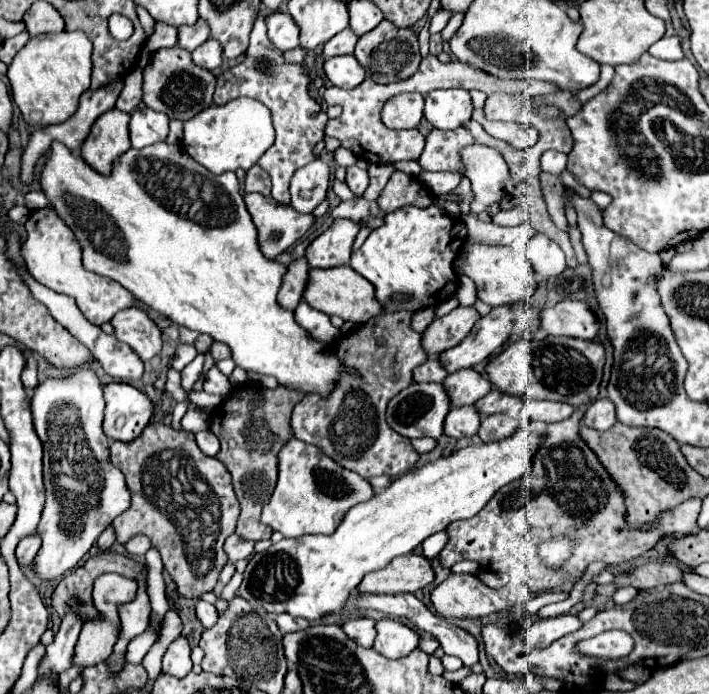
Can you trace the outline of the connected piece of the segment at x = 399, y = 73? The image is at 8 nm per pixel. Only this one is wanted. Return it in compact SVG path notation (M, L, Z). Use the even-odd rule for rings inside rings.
M386 19L378 27L374 27L374 31L358 39L354 55L358 63L366 69L368 77L372 77L378 83L394 83L394 81L408 79L418 71L422 59L418 51L418 35L412 29L398 29Z

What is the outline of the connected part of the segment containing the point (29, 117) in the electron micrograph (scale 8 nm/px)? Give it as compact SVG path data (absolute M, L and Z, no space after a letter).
M82 31L44 33L32 37L18 51L8 67L12 99L18 105L26 123L46 127L66 121L78 107L80 95L90 87L92 73L92 41Z

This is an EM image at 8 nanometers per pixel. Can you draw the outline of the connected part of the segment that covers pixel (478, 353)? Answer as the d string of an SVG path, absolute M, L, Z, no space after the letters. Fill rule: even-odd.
M508 305L494 307L486 317L480 317L480 321L474 325L474 329L460 345L440 355L446 371L454 373L458 369L470 369L480 361L488 359L510 339L512 329L514 329L512 309Z

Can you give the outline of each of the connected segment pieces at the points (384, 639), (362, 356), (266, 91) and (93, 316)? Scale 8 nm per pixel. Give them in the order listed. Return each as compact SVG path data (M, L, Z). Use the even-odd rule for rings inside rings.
M380 619L376 623L376 629L378 629L378 637L376 637L374 649L390 659L406 657L418 647L418 641L420 641L418 633L400 621Z
M412 311L386 313L336 339L332 347L334 353L348 367L356 367L362 375L346 375L330 399L304 395L292 411L292 429L296 439L316 445L336 463L342 463L342 467L358 471L364 477L400 477L416 467L420 455L412 447L410 439L402 437L386 423L388 401L414 383L412 371L428 359L420 343L422 333L410 327L412 315Z
M264 11L254 23L252 35L250 35L250 45L246 49L244 61L230 67L218 77L216 93L214 93L214 103L226 103L228 99L236 97L252 97L260 103L264 103L274 119L274 129L276 129L276 141L274 145L258 159L258 167L264 169L270 179L272 179L272 197L278 203L288 205L290 203L290 179L296 169L302 165L308 165L316 159L314 155L314 145L324 137L324 127L328 123L328 115L322 111L320 103L310 97L308 83L310 83L310 69L302 63L288 63L282 57L282 51L274 47L274 43L266 35L266 25L264 25Z
M52 207L46 211L34 211L30 215L26 223L24 247L21 247L21 250L22 255L26 255L26 263L34 279L38 279L42 285L58 293L74 297L84 317L94 325L108 323L118 311L136 307L136 297L130 291L122 289L120 283L116 283L110 277L100 277L84 269L80 243L76 241L70 227L66 227L66 223L56 215Z

